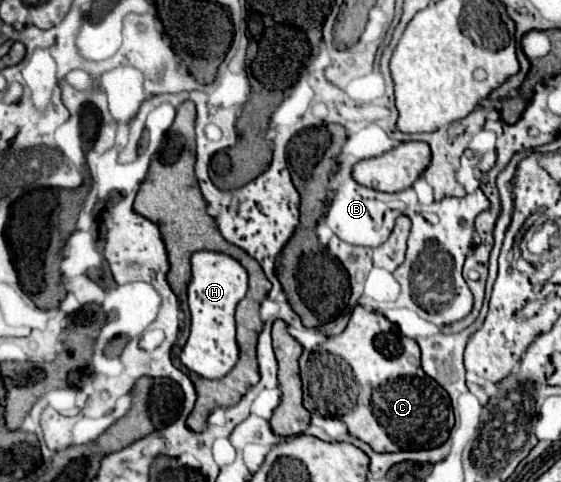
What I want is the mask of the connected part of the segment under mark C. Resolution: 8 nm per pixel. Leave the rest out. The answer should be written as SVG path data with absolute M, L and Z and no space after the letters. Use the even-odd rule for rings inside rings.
M355 307L345 331L337 337L329 337L323 345L309 351L303 350L299 357L301 381L303 381L303 405L319 415L341 419L349 433L365 441L373 451L421 451L433 449L447 441L449 431L455 425L451 399L447 391L429 379L419 363L419 347L413 339L403 337L391 321L383 315Z

